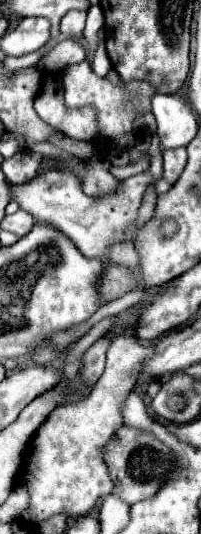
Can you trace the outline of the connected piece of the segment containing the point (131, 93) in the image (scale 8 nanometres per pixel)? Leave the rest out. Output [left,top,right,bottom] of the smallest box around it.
[62,61,154,147]

